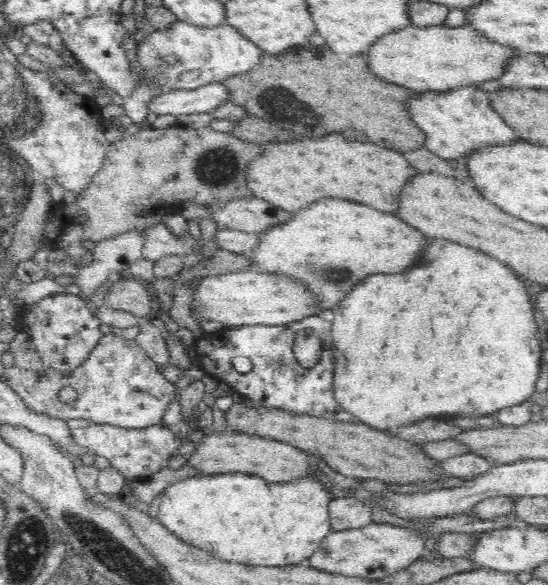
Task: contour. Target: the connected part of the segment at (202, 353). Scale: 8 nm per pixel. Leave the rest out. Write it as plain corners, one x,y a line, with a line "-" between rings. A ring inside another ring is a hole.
312,316
307,319
301,319
287,325
244,325
240,327
225,327
219,332
204,333
202,340
195,356
195,364
204,371
205,376
214,378
228,385
235,393
238,393
244,400
249,399
253,402
253,407
261,410
280,410
287,412
291,416
311,416
311,418
321,418
339,422
351,422
353,416
347,414
339,406
339,403
334,397
334,351
332,347
333,339
331,335
332,319
331,316
-
299,331
315,331
322,339
322,352
317,363
314,363
310,368
307,368
299,362
299,358
293,352
295,345
295,335
-
233,357
249,357
252,363
252,368
247,373
239,373
235,370
231,359

